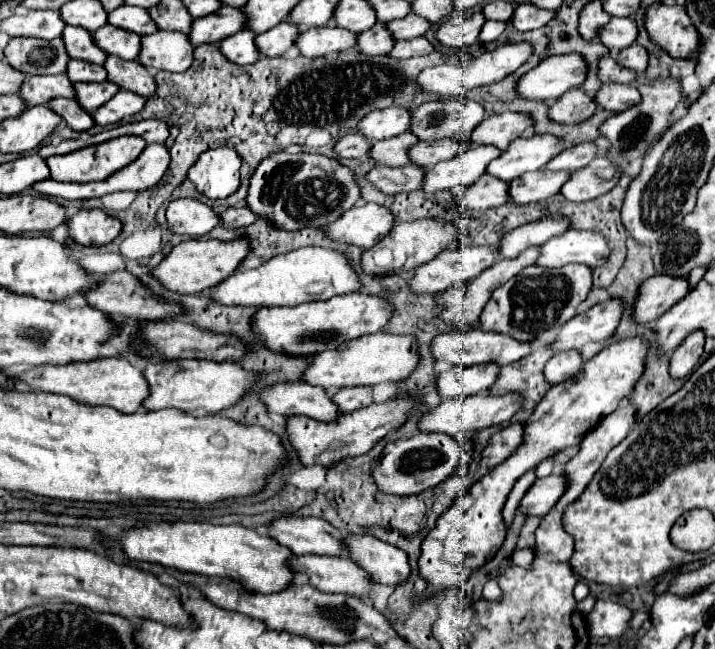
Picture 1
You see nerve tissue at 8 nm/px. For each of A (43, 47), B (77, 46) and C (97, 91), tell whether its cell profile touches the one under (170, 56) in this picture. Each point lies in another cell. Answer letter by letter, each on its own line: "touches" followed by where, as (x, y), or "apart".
A: apart
B: apart
C: apart

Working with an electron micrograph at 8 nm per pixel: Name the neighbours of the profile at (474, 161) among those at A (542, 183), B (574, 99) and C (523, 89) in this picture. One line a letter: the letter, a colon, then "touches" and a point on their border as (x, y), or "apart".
A: apart
B: apart
C: apart

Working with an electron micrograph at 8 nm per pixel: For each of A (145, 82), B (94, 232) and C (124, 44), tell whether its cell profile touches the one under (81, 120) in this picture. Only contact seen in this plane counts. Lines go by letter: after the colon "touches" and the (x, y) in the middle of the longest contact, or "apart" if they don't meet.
A: apart
B: apart
C: apart

